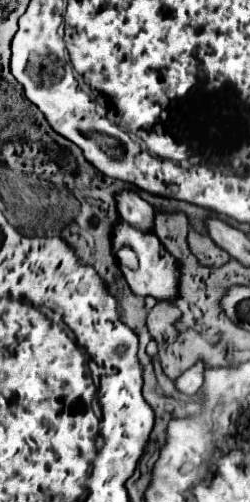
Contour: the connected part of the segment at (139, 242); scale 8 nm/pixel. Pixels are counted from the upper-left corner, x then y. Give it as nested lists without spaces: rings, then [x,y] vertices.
[[[119,219],[113,227],[113,251],[119,251],[125,245],[129,245],[139,257],[137,269],[123,269],[123,275],[135,295],[141,295],[141,297],[151,295],[155,299],[169,299],[169,295],[177,295],[177,291],[175,291],[177,289],[177,263],[173,261],[173,255],[169,255],[169,251],[165,251],[165,247],[161,245],[161,241],[157,239],[157,235],[153,231],[137,229],[137,227],[129,225],[127,221]]]

